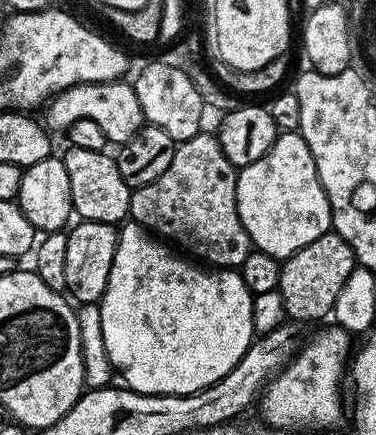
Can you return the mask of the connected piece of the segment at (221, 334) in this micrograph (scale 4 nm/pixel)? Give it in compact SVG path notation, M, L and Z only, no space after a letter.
M132 222L122 223L117 233L115 262L111 262L107 290L99 301L103 346L107 346L109 361L128 387L152 396L191 394L219 382L219 378L223 378L237 365L239 358L243 358L255 339L254 295L247 290L240 271L208 268L176 254L181 255L152 231Z

